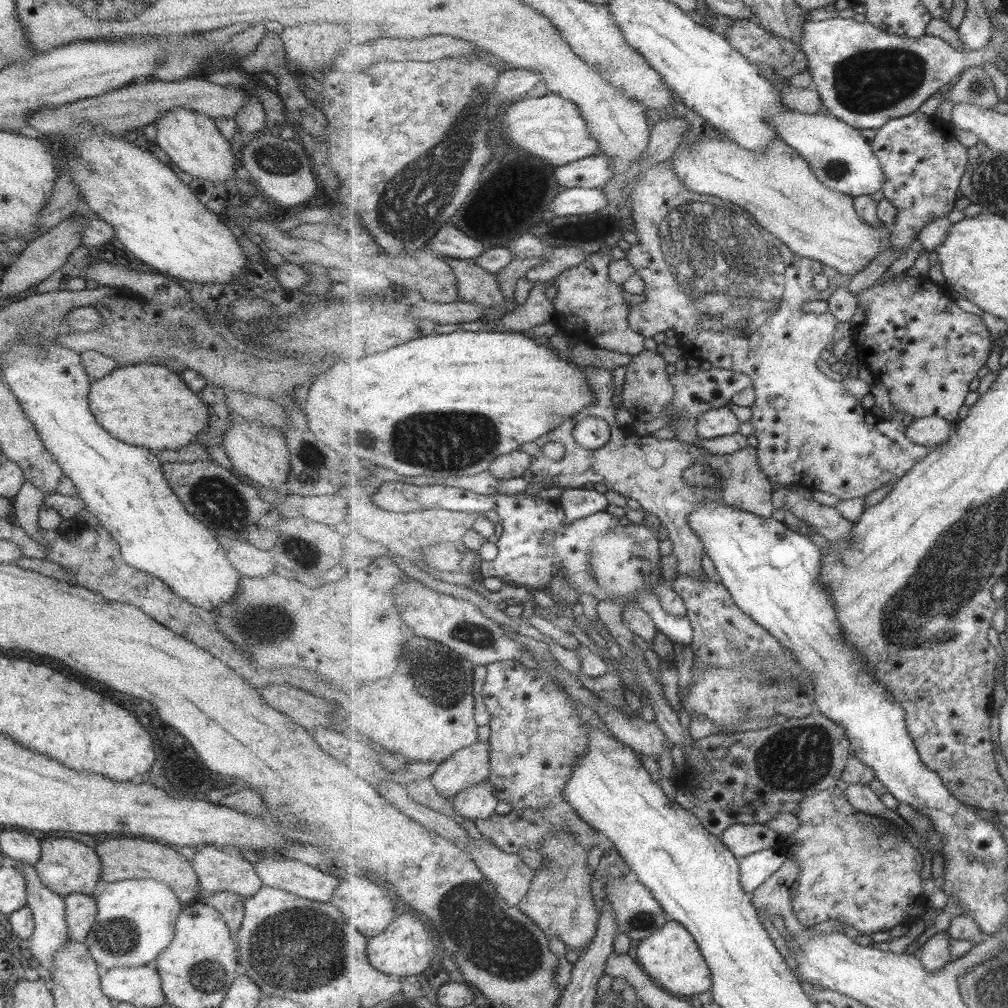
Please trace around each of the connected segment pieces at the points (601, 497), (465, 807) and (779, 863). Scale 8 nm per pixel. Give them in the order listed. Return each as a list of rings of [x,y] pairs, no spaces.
[[[582,488],[566,489],[560,498],[562,506],[567,510],[567,518],[573,522],[575,520],[590,516],[602,511],[610,506],[610,500],[606,493],[598,490],[588,490]]]
[[[489,780],[481,782],[472,788],[467,788],[464,792],[461,792],[454,798],[453,806],[455,810],[458,810],[459,815],[477,822],[483,818],[486,820],[490,816],[496,814],[496,808],[500,804],[501,800],[496,796],[493,789],[493,784]]]
[[[768,848],[741,858],[742,884],[749,895],[754,895],[788,861],[778,849]]]

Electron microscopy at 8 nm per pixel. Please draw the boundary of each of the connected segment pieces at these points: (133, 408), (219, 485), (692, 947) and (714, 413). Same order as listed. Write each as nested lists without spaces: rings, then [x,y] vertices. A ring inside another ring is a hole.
[[[138,363],[130,368],[116,368],[112,374],[91,382],[89,408],[95,420],[112,436],[126,444],[148,448],[154,452],[182,449],[206,428],[210,412],[208,406],[184,384],[184,380],[165,364]]]
[[[212,461],[194,463],[166,462],[165,477],[172,490],[200,523],[216,536],[245,540],[260,550],[272,551],[278,540],[278,525],[282,524],[285,512],[260,499],[257,485],[244,484],[238,476]]]
[[[670,921],[660,932],[644,940],[637,952],[643,968],[675,996],[700,995],[713,989],[713,974],[703,951],[692,933],[678,921]]]
[[[716,408],[706,412],[696,424],[696,431],[700,439],[722,438],[740,432],[742,421],[732,409]]]

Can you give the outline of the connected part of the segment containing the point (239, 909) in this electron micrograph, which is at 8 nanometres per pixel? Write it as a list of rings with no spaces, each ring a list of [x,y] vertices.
[[[220,892],[203,899],[203,901],[220,912],[228,925],[232,940],[238,944],[237,934],[242,926],[245,912],[244,897],[236,895],[234,892]]]

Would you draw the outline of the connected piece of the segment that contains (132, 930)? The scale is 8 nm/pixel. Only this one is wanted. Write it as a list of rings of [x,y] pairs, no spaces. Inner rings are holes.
[[[129,879],[106,883],[105,891],[96,898],[98,913],[92,928],[85,938],[92,959],[100,966],[101,971],[119,966],[144,966],[160,955],[174,938],[175,924],[183,907],[176,894],[167,885],[153,879]]]

